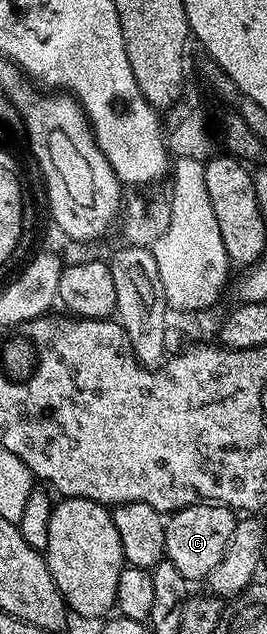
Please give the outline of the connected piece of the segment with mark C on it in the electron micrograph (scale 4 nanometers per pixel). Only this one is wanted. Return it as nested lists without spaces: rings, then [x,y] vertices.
[[[218,502],[190,504],[188,508],[180,508],[178,512],[170,513],[165,524],[166,559],[171,560],[177,570],[181,570],[188,582],[206,581],[213,566],[221,562],[236,523],[236,513],[227,505]]]

